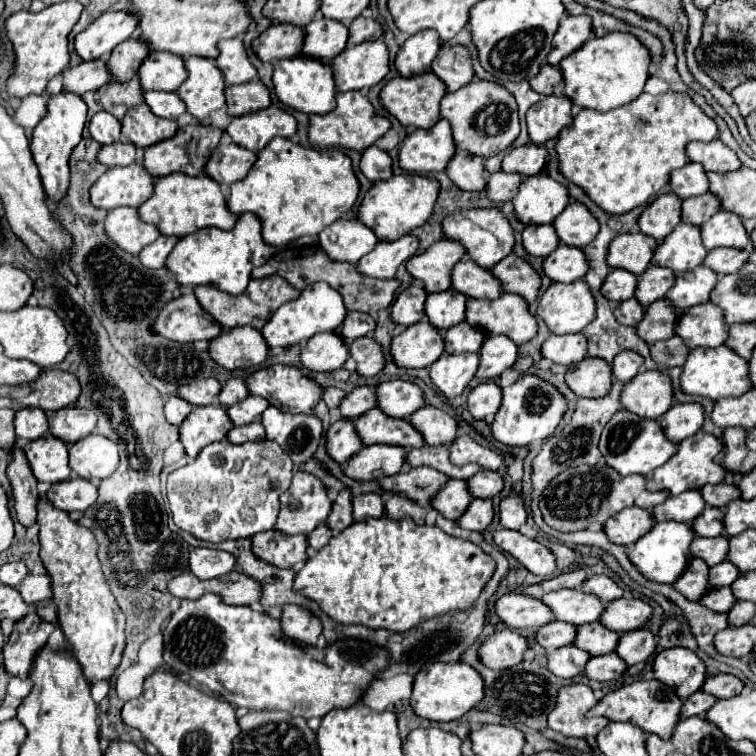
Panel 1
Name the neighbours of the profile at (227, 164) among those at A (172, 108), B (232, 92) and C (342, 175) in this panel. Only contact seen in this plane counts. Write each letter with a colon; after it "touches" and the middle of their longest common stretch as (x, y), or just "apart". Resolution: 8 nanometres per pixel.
A: apart
B: apart
C: touches (247, 172)

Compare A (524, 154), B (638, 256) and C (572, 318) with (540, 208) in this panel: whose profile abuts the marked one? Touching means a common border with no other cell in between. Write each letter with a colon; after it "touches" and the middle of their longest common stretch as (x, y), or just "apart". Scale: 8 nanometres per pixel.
A: touches (535, 174)
B: apart
C: apart

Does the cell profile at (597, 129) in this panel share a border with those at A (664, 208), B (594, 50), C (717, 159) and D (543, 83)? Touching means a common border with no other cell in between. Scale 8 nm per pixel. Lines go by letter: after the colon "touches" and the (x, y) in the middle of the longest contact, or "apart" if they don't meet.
A: touches (654, 197)
B: touches (616, 107)
C: touches (699, 141)
D: apart

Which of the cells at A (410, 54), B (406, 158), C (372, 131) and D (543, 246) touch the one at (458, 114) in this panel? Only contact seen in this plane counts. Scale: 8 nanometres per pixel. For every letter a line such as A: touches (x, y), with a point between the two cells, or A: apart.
A: apart
B: touches (451, 130)
C: apart
D: apart

